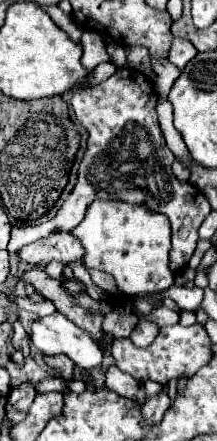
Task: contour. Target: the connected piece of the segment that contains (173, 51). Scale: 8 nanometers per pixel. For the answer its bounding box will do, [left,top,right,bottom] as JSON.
[168,38,196,68]

